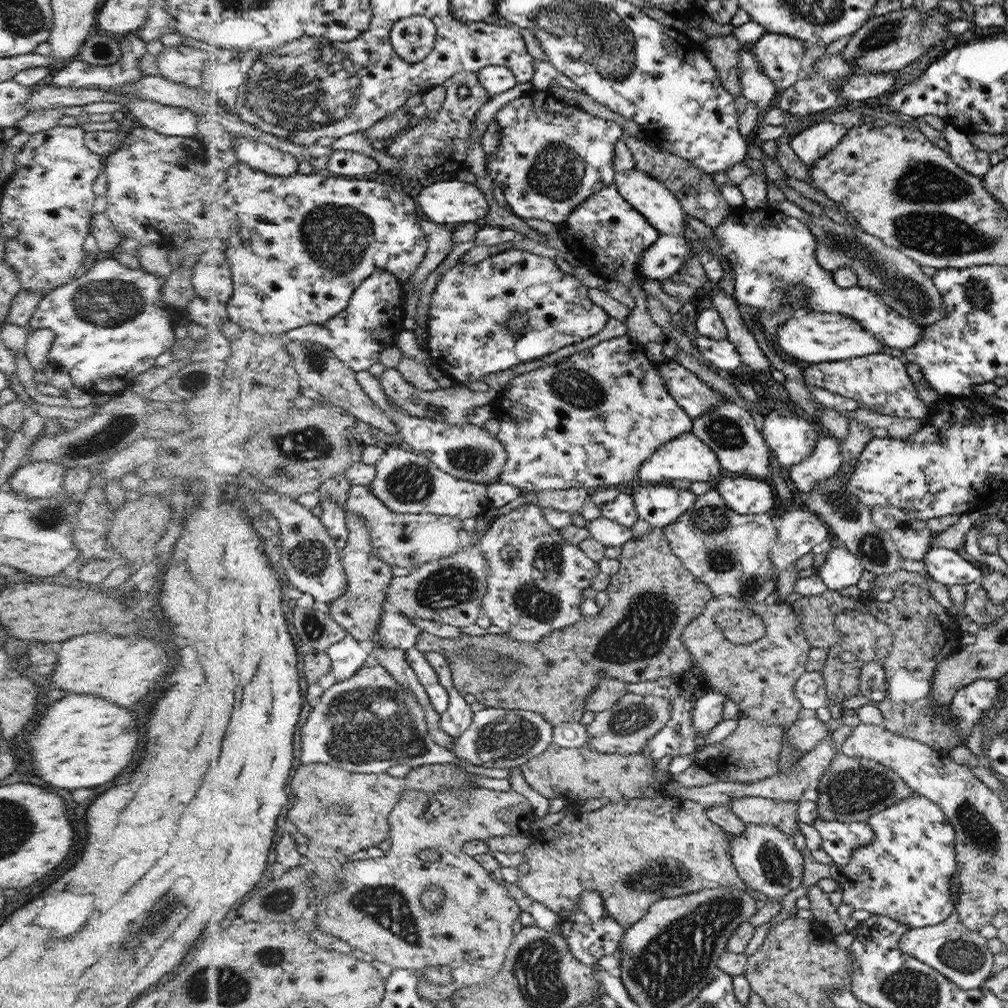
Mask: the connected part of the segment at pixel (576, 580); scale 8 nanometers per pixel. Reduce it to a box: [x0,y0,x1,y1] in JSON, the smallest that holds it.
[478,505,598,645]

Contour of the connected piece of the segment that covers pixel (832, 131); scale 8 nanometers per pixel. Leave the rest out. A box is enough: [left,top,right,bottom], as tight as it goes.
[787,119,846,166]

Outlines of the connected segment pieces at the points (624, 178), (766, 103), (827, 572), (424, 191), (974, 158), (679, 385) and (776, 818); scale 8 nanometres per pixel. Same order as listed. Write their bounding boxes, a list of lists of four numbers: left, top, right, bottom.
[[614,168,684,236],[739,44,778,114],[815,546,864,591],[416,177,490,227],[943,122,992,178],[659,360,730,420],[728,794,800,834]]

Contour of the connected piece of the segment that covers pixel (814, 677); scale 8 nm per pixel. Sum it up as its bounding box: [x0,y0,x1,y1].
[796,671,843,720]

